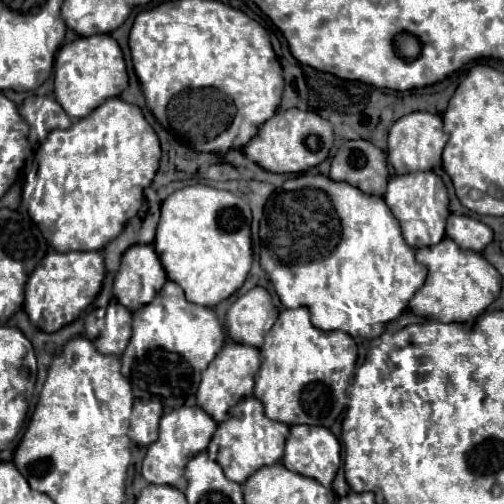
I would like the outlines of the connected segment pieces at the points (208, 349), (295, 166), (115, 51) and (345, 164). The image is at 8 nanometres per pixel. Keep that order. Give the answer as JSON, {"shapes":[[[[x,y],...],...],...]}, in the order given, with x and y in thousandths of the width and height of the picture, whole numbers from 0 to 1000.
{"shapes":[[[[331,558],[304,601],[264,621],[264,669],[240,708],[240,740],[260,764],[296,780],[296,792],[312,792],[319,804],[351,812],[375,784],[391,780],[399,736],[423,716],[442,677],[446,665],[423,613],[375,601],[363,573]]],[[[569,216],[550,220],[534,240],[526,240],[514,252],[510,268],[482,292],[482,304],[514,331],[538,343],[601,343],[633,327],[653,308],[661,280],[665,268],[653,240],[637,236],[621,220]]],[[[220,69],[157,73],[117,97],[109,113],[109,196],[137,232],[161,236],[192,216],[208,196],[236,192],[256,169],[244,105]]],[[[724,276],[688,280],[665,304],[653,351],[688,359],[732,387],[760,387],[772,351],[764,304]]]]}

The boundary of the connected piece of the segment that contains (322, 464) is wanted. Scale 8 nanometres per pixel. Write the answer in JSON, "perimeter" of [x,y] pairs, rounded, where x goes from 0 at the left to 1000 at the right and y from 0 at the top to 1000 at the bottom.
{"perimeter":[[[581,843],[577,847],[577,863],[569,871],[565,883],[565,903],[562,903],[562,923],[573,935],[585,935],[593,942],[629,950],[641,966],[657,966],[665,938],[677,923],[677,907],[673,907],[677,883],[665,871],[665,863],[645,851],[645,847],[613,847],[613,843]]]}

